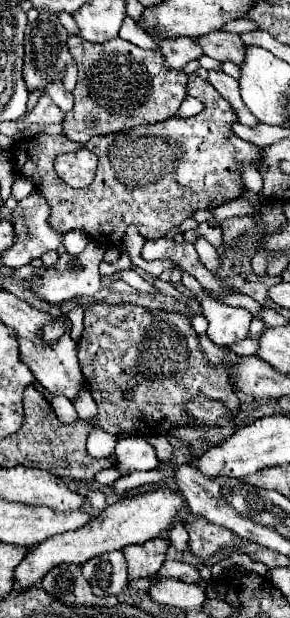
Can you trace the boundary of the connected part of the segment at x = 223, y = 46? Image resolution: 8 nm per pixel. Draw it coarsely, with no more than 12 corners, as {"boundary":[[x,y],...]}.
{"boundary":[[223,30],[195,38],[219,62],[243,64],[239,34]]}

